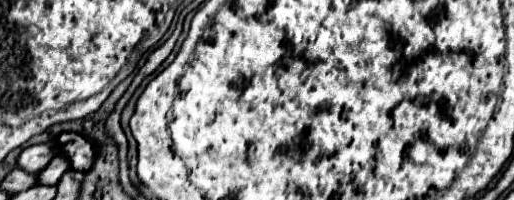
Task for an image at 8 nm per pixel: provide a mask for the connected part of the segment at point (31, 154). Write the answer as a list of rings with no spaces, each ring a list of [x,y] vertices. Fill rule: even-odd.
[[[53,141],[43,145],[31,145],[23,149],[21,155],[17,157],[17,167],[27,173],[39,173],[55,155],[57,155],[57,147],[53,145]]]

